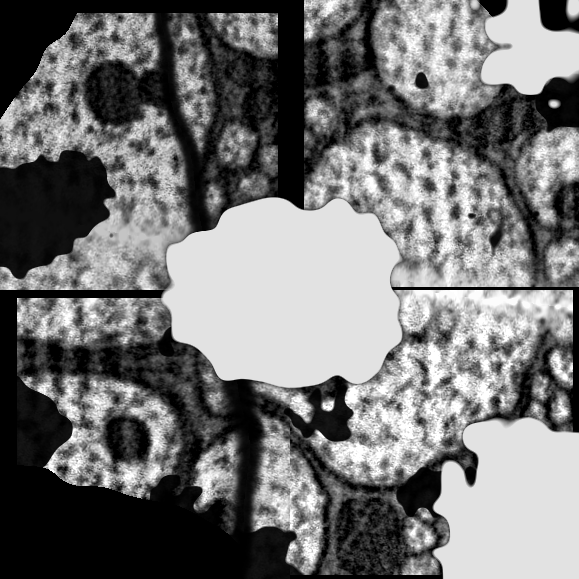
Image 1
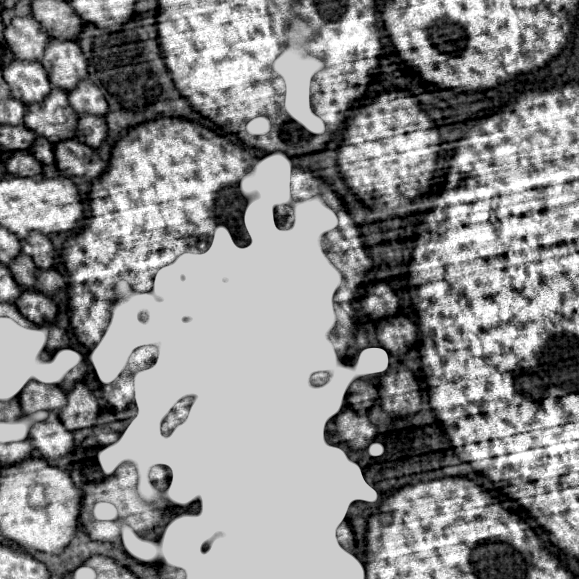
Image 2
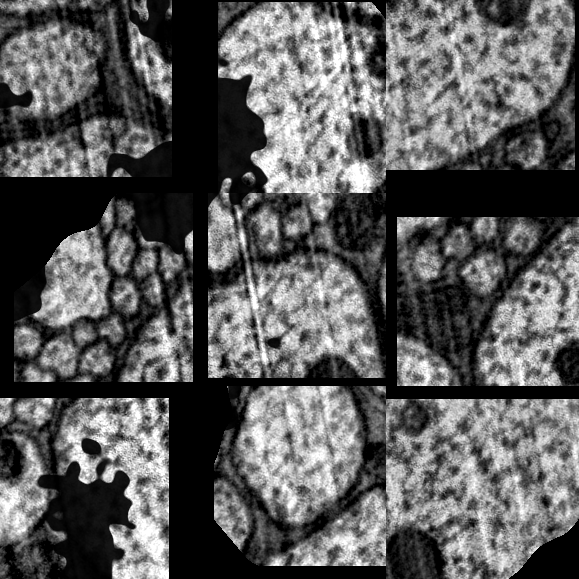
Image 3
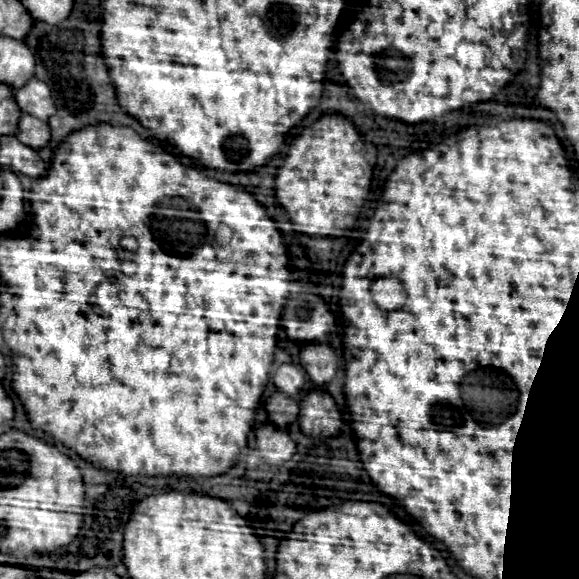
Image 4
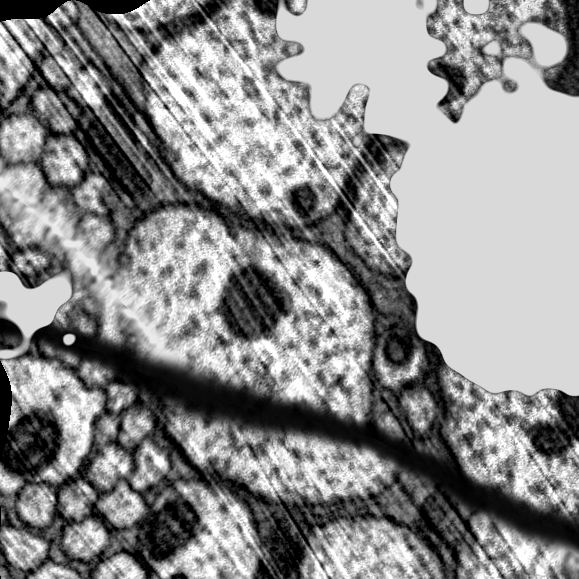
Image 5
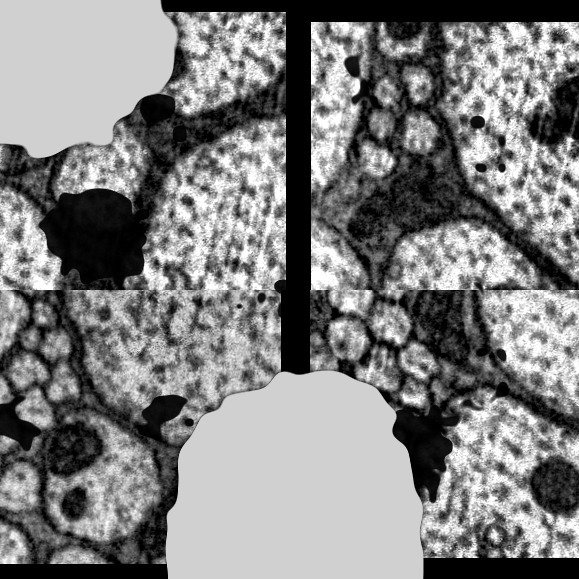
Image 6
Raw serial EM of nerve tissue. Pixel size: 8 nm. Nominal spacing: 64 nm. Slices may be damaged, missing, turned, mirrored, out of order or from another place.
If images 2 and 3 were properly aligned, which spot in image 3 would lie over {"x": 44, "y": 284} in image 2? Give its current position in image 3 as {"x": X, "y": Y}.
{"x": 149, "y": 287}

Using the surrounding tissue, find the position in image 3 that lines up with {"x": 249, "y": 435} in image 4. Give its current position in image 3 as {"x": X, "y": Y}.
{"x": 416, "y": 236}

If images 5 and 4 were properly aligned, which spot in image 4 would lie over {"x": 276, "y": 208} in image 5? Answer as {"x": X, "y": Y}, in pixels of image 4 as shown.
{"x": 209, "y": 154}

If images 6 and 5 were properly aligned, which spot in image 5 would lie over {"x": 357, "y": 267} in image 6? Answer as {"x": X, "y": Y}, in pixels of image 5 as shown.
{"x": 429, "y": 563}

